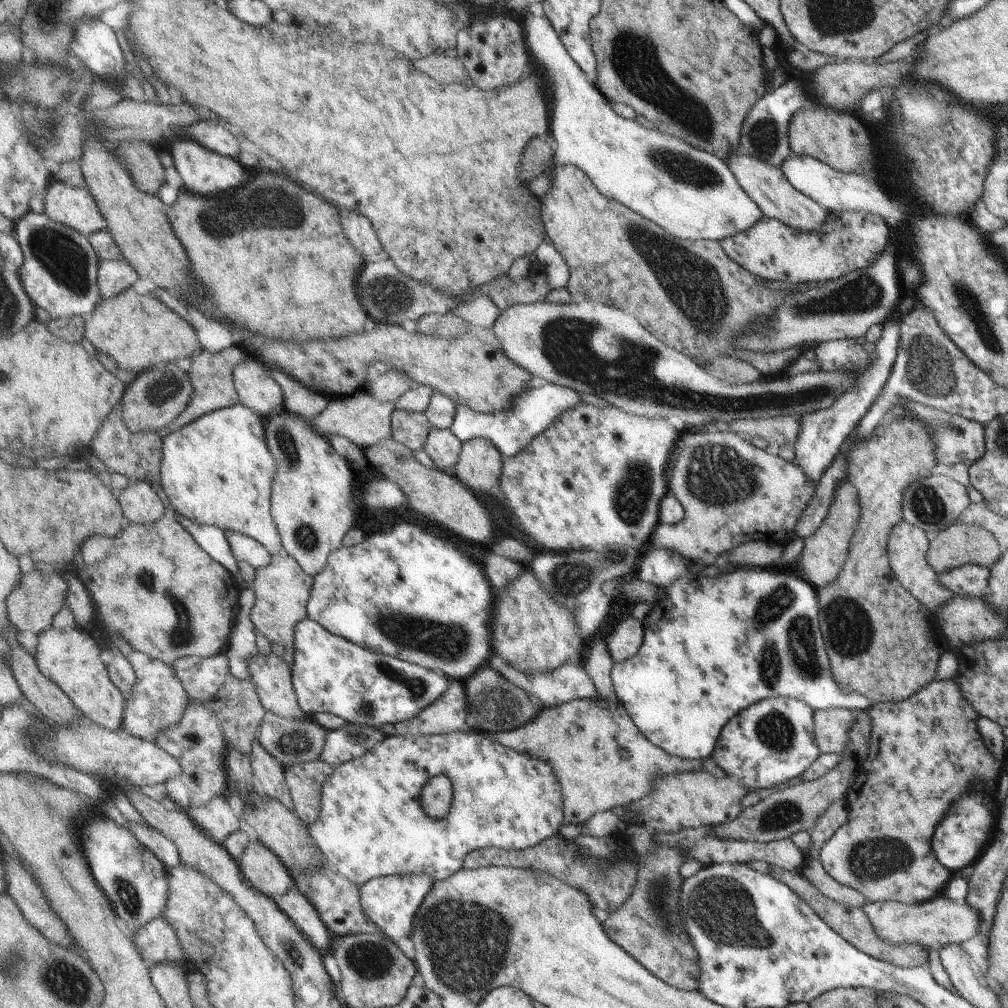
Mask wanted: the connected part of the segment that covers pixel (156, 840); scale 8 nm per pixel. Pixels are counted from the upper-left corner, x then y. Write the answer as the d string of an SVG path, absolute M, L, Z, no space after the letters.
M131 821L129 824L135 836L167 865L168 870L183 864L182 850L174 840L163 835L157 829L148 828L146 824Z

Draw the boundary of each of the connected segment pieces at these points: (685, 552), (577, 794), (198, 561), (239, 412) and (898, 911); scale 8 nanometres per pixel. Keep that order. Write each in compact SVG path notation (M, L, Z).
M687 429L683 440L678 440L671 461L670 492L684 506L684 520L678 524L659 523L651 536L654 548L676 552L684 559L700 560L714 558L716 552L726 552L748 542L756 534L780 534L793 538L794 524L804 514L806 506L816 494L817 482L805 476L804 470L796 461L788 462L778 456L768 454L753 446L749 440L725 429Z
M600 698L574 700L562 706L543 708L534 719L516 730L488 735L506 748L526 752L549 764L560 781L560 788L564 794L564 823L569 824L586 823L598 812L611 811L622 804L638 801L654 792L658 780L665 779L666 776L700 772L705 767L702 759L682 759L666 753L640 732L624 706L618 702L605 702Z
M167 514L165 518L158 520L155 524L138 525L128 523L123 532L118 536L94 535L93 539L86 539L82 554L86 566L79 573L80 578L82 578L91 593L103 628L110 634L121 634L136 651L140 650L140 652L144 652L144 654L148 654L155 660L168 664L168 666L172 666L176 660L182 659L183 657L209 658L227 652L233 630L237 624L241 608L241 592L245 584L239 582L222 562L218 562L214 556L211 556L198 544L192 532L182 524L182 520L179 520L176 516Z
M237 404L200 418L184 430L173 432L165 440L165 461L162 464L163 488L174 510L194 524L213 525L227 532L242 532L262 542L267 550L278 555L285 550L281 532L273 516L274 482L278 462L269 446L269 432L263 417L247 406Z
M934 898L924 904L904 904L897 901L877 901L863 906L873 922L878 936L888 944L918 944L928 950L945 948L948 944L962 944L982 930L985 917L970 904L958 904L946 898Z

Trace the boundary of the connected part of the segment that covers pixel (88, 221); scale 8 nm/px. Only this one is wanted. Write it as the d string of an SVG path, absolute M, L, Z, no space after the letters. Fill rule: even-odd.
M54 180L44 199L46 213L55 221L70 225L86 236L109 229L109 222L90 188Z

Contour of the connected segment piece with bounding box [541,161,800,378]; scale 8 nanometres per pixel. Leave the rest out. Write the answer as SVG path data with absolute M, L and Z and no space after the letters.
M550 161L544 173L554 176L554 182L552 182L552 190L541 199L542 221L545 222L548 242L554 246L568 265L570 280L568 280L567 289L572 295L572 298L574 298L574 301L590 299L597 300L601 303L620 306L622 310L627 310L629 314L636 317L653 336L660 338L660 340L664 341L670 348L677 349L678 352L696 358L696 361L702 361L702 363L713 362L716 364L719 360L742 360L750 364L753 369L758 370L765 378L768 378L782 376L786 370L790 368L790 364L797 362L798 358L796 358L796 356L800 354L798 348L786 348L786 350L780 350L780 352L752 352L752 350L734 348L734 344L730 342L732 338L738 338L738 332L736 332L738 326L744 328L748 322L752 322L752 324L750 324L750 330L746 332L746 334L750 334L750 332L758 332L758 330L760 330L760 328L756 328L756 324L762 324L762 322L766 324L766 320L770 322L772 316L779 314L779 308L782 306L782 302L784 302L786 293L782 290L773 290L772 288L764 286L765 282L768 280L763 280L760 276L756 276L756 274L750 272L749 269L742 268L737 261L734 261L733 258L725 252L725 248L720 245L718 241L698 242L694 240L678 239L677 237L671 236L669 233L666 233L664 229L661 229L660 225L656 225L653 221L648 221L644 217L640 217L637 213L634 213L632 209L618 204L617 201L606 198L588 174L584 173L576 166L558 166L558 168L556 168L556 166L552 164L552 161Z

